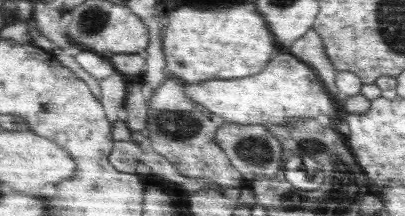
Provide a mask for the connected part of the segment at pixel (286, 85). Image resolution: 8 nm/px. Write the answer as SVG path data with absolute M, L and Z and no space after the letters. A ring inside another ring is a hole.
M289 51L275 54L255 76L245 78L199 81L187 83L177 80L183 85L185 96L199 103L209 112L221 116L226 122L241 125L251 124L286 124L303 118L316 118L319 115L335 115L337 107L331 103L331 97L323 89L323 81L318 71L301 61Z

